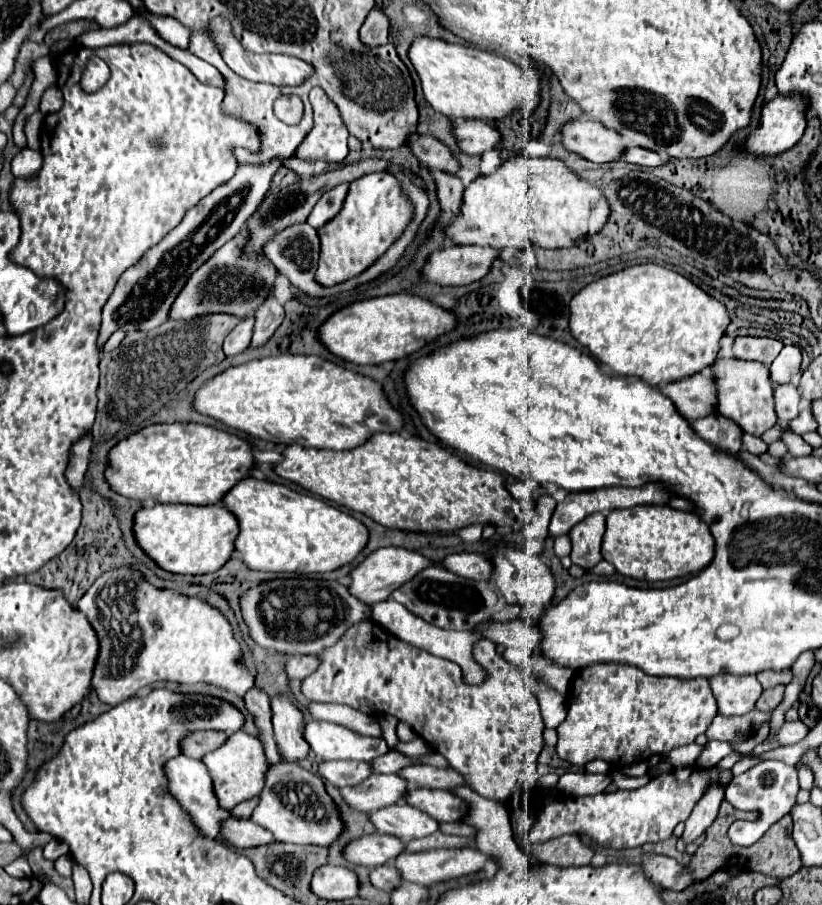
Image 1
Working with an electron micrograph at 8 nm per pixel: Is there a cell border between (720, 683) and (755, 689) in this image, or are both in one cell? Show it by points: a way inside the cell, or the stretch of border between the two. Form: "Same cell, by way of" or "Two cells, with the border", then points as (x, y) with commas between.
Same cell, by way of (719, 686)

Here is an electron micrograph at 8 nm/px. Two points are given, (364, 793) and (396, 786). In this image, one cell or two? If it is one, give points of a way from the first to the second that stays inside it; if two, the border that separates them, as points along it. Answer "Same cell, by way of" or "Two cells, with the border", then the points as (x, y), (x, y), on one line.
Same cell, by way of (380, 794)

